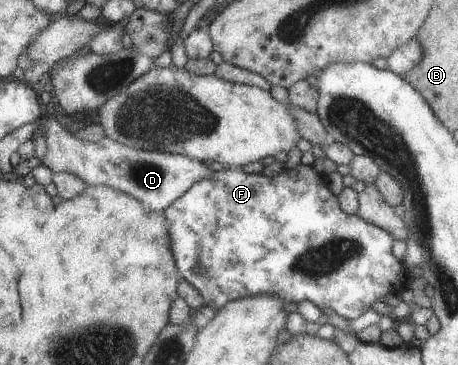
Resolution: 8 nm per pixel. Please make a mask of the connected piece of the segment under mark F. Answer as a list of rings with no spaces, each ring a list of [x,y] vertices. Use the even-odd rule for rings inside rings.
[[[298,163],[294,168],[284,168],[275,176],[266,176],[262,172],[257,174],[244,173],[239,168],[224,168],[220,171],[213,171],[206,179],[194,182],[179,198],[176,198],[165,210],[160,212],[165,219],[168,241],[175,266],[181,278],[184,278],[202,296],[202,301],[213,310],[217,310],[226,302],[236,298],[249,297],[256,294],[275,295],[285,302],[301,302],[309,300],[320,310],[329,308],[337,316],[345,320],[354,319],[361,316],[363,311],[371,309],[377,300],[385,294],[401,293],[404,289],[403,279],[405,269],[398,262],[397,258],[391,254],[393,238],[382,228],[365,222],[355,215],[345,214],[338,205],[337,199],[327,189],[327,180],[318,174],[312,165],[302,165]]]

